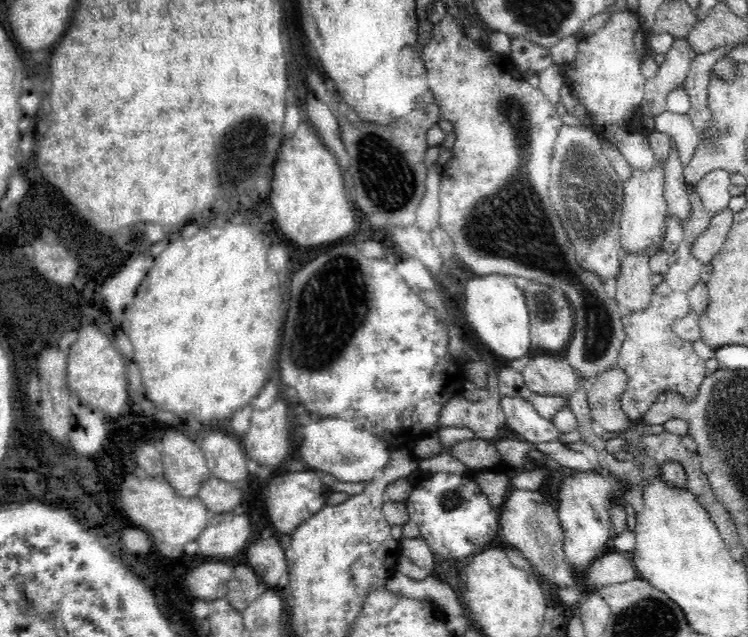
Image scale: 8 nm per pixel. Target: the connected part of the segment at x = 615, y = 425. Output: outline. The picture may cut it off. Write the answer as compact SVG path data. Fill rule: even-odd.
M618 366L602 372L592 388L588 390L588 404L592 418L602 424L604 430L608 432L622 432L628 428L632 418L628 418L622 412L620 396L626 392L628 386L628 374Z

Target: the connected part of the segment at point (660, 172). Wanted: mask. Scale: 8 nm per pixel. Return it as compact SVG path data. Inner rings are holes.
M658 160L658 166L650 172L638 172L634 170L632 178L624 182L624 210L622 210L622 226L620 226L620 238L622 238L622 254L644 254L654 246L654 242L660 240L668 218L668 202L664 196L664 174L666 162Z

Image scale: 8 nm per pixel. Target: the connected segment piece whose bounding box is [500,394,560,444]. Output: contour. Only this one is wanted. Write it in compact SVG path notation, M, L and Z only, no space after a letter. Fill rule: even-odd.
M500 394L500 408L506 416L506 424L512 432L520 436L520 440L542 444L558 440L560 430L554 422L544 420L536 408L522 396L504 396Z

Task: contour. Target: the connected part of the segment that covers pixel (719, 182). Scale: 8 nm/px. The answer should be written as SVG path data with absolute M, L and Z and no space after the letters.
M714 170L710 174L706 174L694 188L702 200L702 206L706 208L706 212L710 216L716 216L718 212L722 212L724 208L728 208L730 202L730 194L728 194L728 186L732 184L730 180L730 172L726 170Z

